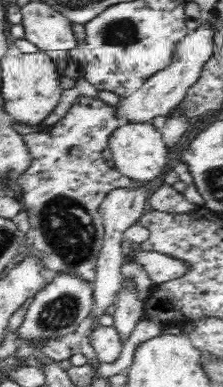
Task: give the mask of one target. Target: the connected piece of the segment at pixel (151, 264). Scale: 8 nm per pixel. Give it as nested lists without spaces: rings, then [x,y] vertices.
[[[151,251],[135,252],[130,262],[141,265],[153,285],[184,277],[190,269],[186,261]]]

